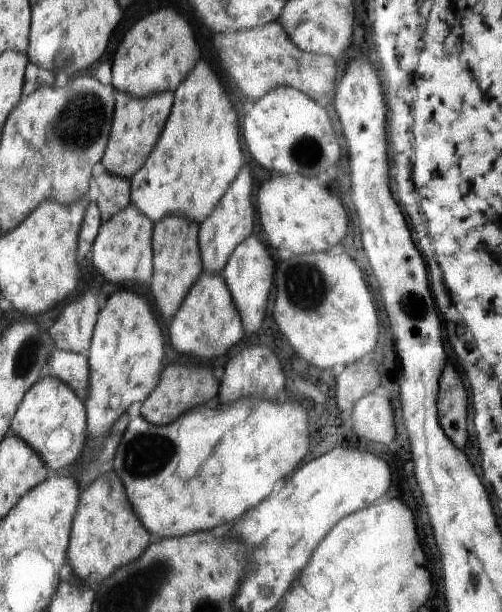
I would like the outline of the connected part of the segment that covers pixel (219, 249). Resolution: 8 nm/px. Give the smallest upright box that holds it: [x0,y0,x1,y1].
[198,167,254,274]

